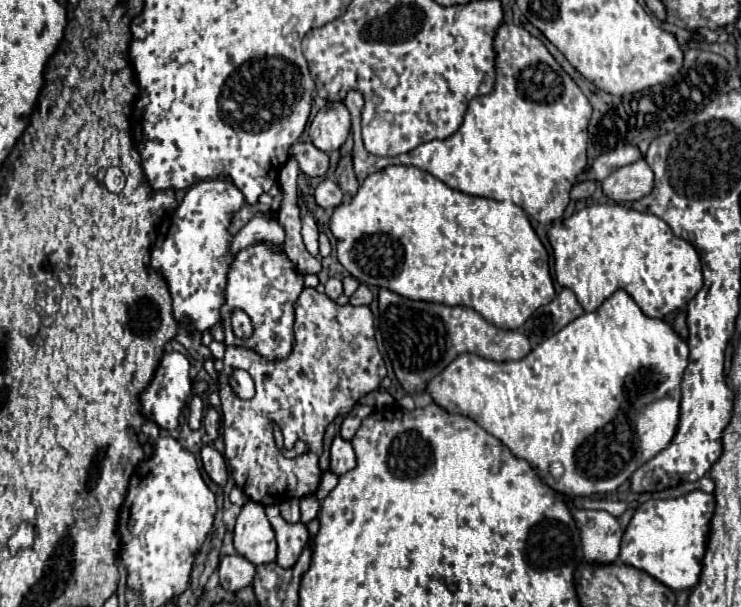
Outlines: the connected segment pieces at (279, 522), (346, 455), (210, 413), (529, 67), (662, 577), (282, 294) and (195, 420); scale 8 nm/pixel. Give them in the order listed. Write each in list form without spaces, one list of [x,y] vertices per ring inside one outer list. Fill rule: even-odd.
[[[267,505],[265,513],[267,513],[267,519],[271,521],[271,527],[273,527],[275,539],[277,539],[277,563],[281,567],[289,569],[295,565],[295,561],[299,559],[299,555],[307,543],[307,537],[309,537],[307,525],[301,521],[295,525],[283,521],[277,505]]]
[[[337,435],[331,445],[331,471],[343,475],[353,467],[355,467],[355,451],[351,447],[351,441],[343,441],[343,437]]]
[[[211,406],[205,411],[205,419],[203,419],[203,427],[205,427],[205,435],[203,435],[202,444],[212,444],[219,436],[220,417],[218,412]]]
[[[501,25],[495,37],[497,51],[497,81],[493,93],[485,97],[475,97],[469,103],[465,119],[461,127],[447,139],[435,139],[415,147],[409,153],[397,157],[377,157],[371,155],[363,147],[361,139],[361,109],[363,95],[359,91],[349,91],[343,99],[345,107],[353,119],[353,169],[359,181],[367,175],[377,173],[389,165],[413,165],[419,167],[433,177],[441,179],[449,187],[463,191],[467,195],[489,197],[497,201],[511,201],[519,205],[529,217],[539,223],[553,223],[559,219],[569,203],[569,189],[575,185],[577,177],[587,167],[588,125],[591,119],[591,103],[583,95],[583,91],[575,85],[575,81],[561,69],[561,65],[553,59],[541,39],[533,37],[529,31],[517,25]]]
[[[693,491],[677,499],[651,499],[643,503],[631,517],[623,539],[619,559],[637,567],[669,589],[691,589],[699,581],[701,561],[707,547],[709,521],[713,517],[715,499],[709,493]]]
[[[255,243],[247,249],[241,249],[235,255],[235,261],[231,263],[229,275],[227,275],[227,287],[225,287],[225,303],[221,309],[221,325],[225,329],[225,345],[233,347],[245,347],[255,353],[259,353],[267,361],[281,361],[291,355],[295,333],[295,301],[299,293],[303,291],[303,275],[295,273],[295,267],[291,261],[287,261],[287,255],[277,247],[269,243]],[[241,309],[245,311],[253,321],[253,335],[249,339],[237,339],[231,329],[231,311]]]
[[[195,395],[189,403],[189,409],[191,409],[191,429],[199,429],[201,427],[201,415],[203,415],[203,399],[199,395]]]

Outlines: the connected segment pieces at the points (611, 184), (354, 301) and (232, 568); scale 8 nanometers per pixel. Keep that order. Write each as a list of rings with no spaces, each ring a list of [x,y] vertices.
[[[643,159],[613,171],[603,181],[603,193],[617,203],[637,201],[647,193],[651,193],[651,189],[653,189],[653,171]]]
[[[359,285],[359,289],[351,295],[351,305],[369,305],[373,299],[373,293],[369,291],[367,285]]]
[[[227,555],[219,563],[219,579],[221,587],[227,591],[239,591],[249,587],[255,577],[255,565],[241,555]]]

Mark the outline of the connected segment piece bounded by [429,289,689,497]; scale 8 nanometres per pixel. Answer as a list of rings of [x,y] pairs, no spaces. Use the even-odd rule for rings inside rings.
[[[617,289],[599,309],[595,309],[591,313],[583,313],[581,317],[571,321],[565,329],[561,329],[559,333],[555,333],[553,337],[549,337],[541,345],[537,345],[521,361],[497,363],[497,361],[489,361],[489,359],[483,359],[483,357],[471,355],[471,353],[459,355],[443,373],[439,373],[435,379],[431,379],[429,393],[431,393],[431,397],[435,399],[437,405],[441,405],[441,407],[445,407],[445,409],[449,409],[453,413],[459,413],[459,415],[465,415],[465,417],[473,419],[487,433],[491,433],[493,437],[503,441],[511,449],[511,453],[515,457],[525,459],[539,473],[541,481],[547,483],[551,489],[561,491],[561,493],[565,493],[569,497],[587,497],[587,495],[595,495],[595,493],[615,491],[623,481],[627,481],[631,477],[631,473],[637,467],[641,467],[643,463],[653,459],[659,451],[663,451],[671,443],[671,439],[673,439],[673,435],[677,431],[677,421],[679,421],[681,377],[683,377],[683,371],[687,367],[687,357],[689,357],[687,341],[681,339],[677,335],[677,331],[667,321],[647,317],[627,291]],[[607,423],[611,423],[611,429],[603,429]]]

